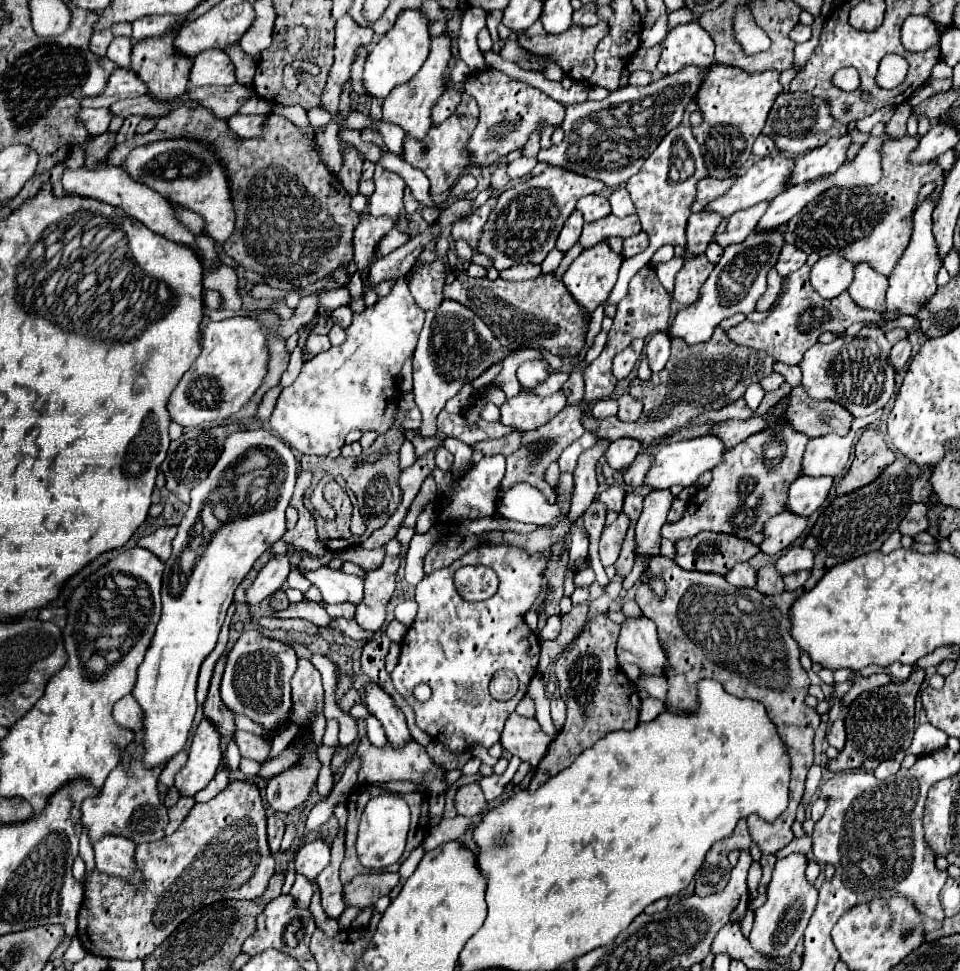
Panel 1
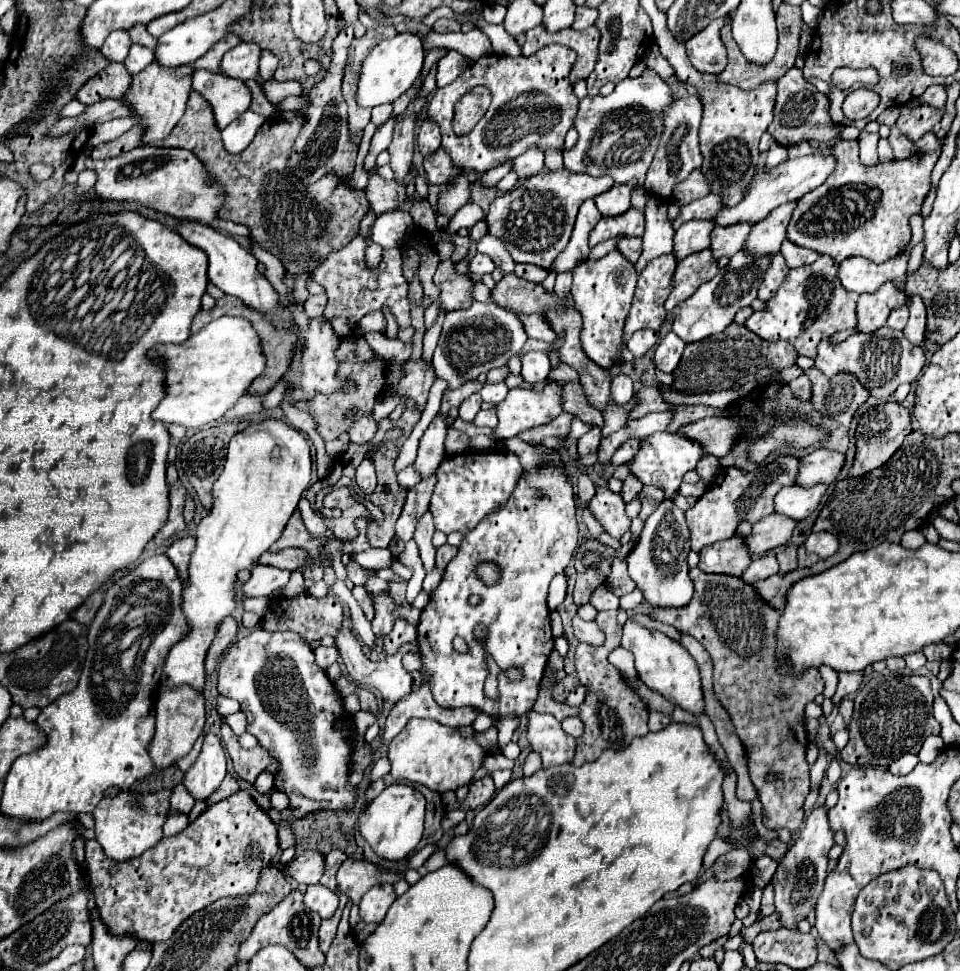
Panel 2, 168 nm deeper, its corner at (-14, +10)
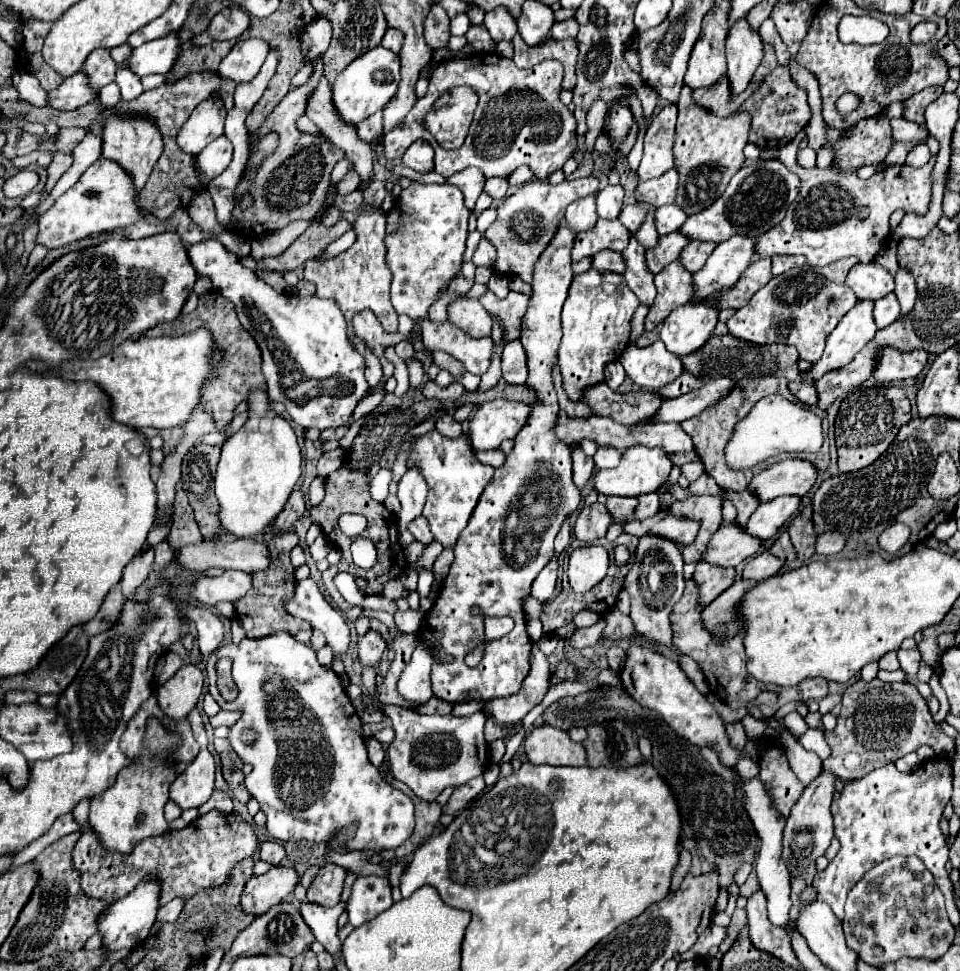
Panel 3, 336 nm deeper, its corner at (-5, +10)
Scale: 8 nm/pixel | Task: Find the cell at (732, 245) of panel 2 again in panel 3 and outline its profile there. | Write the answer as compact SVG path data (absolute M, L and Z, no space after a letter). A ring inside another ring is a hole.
M689 241L689 243L685 245L685 249L679 253L679 261L681 261L681 265L683 265L689 273L695 273L695 271L699 271L699 269L705 265L707 257L713 253L715 247L717 247L715 243Z

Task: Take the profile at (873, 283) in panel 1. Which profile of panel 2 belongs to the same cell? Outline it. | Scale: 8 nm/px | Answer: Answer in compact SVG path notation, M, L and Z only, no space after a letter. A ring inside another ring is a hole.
M886 281L886 285L878 287L874 293L862 293L858 299L858 331L872 333L886 325L886 317L890 311L894 311L902 301L906 299L906 293L902 293L894 281Z

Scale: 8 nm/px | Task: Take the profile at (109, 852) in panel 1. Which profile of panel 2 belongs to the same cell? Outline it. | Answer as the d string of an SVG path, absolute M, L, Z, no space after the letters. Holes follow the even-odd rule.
M162 789L158 793L146 791L122 791L118 797L102 799L96 809L96 841L102 845L104 853L114 861L126 861L144 853L156 841L162 839L162 823L170 809L170 789Z

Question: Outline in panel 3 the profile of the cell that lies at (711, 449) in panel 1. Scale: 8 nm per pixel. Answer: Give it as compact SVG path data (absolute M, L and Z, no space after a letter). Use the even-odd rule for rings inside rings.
M635 445L623 453L621 463L617 467L597 471L597 475L593 477L593 489L605 497L609 497L609 495L639 497L639 495L657 491L663 485L663 481L667 479L667 475L671 473L671 467L673 467L673 463L669 461L669 457L663 449L657 449L657 447L649 449L643 445Z

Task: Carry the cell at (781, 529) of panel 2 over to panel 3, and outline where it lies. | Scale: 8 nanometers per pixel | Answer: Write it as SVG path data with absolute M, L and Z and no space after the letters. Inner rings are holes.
M721 525L711 537L701 561L719 567L737 567L761 549L761 541L739 529L739 525Z

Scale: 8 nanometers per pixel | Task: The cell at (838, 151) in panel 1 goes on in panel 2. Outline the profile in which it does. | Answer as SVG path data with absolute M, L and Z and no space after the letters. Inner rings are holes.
M812 153L812 155L804 155L804 157L796 157L796 159L788 159L782 165L778 165L776 169L768 171L768 173L756 173L754 181L752 181L752 189L750 193L736 205L736 207L724 207L718 215L716 215L716 225L734 225L740 221L748 221L748 223L758 223L762 221L772 209L776 209L782 203L788 201L796 201L802 195L806 195L808 191L816 189L818 185L822 185L826 181L826 177L834 171L836 165L836 157L834 155L822 155L822 153Z

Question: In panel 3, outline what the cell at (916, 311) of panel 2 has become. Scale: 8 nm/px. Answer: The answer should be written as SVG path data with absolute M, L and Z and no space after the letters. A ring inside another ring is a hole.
M899 267L895 273L895 295L897 301L901 303L901 315L907 315L909 309L913 309L915 305L917 291L915 291L915 279L911 271L905 267Z

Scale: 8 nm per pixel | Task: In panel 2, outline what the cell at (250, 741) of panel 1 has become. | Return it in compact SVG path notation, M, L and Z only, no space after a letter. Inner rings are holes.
M240 711L240 713L234 713L234 715L228 715L226 717L226 723L232 727L232 731L236 735L242 735L246 733L246 715Z

